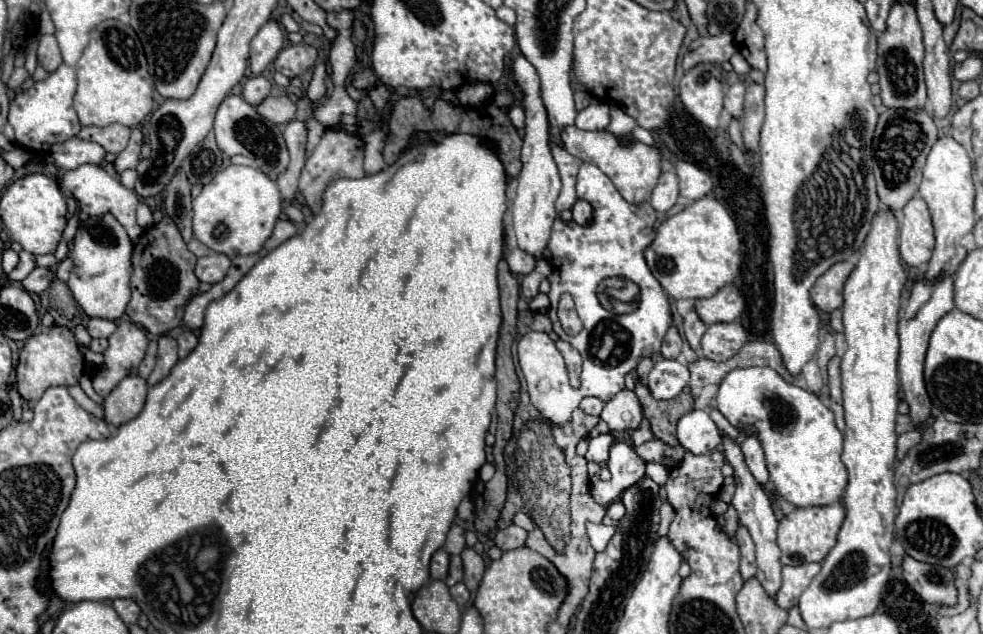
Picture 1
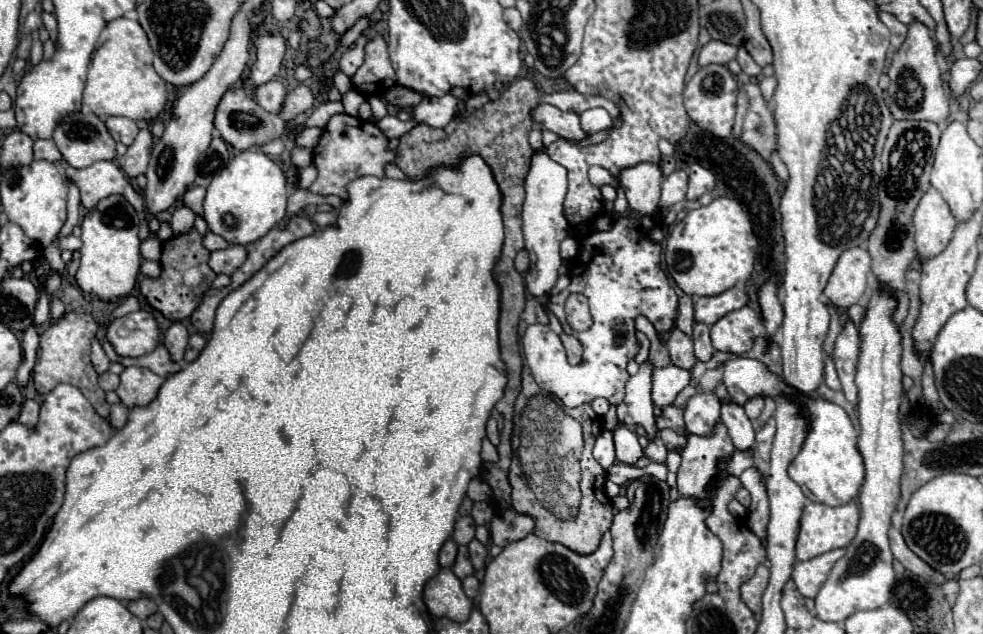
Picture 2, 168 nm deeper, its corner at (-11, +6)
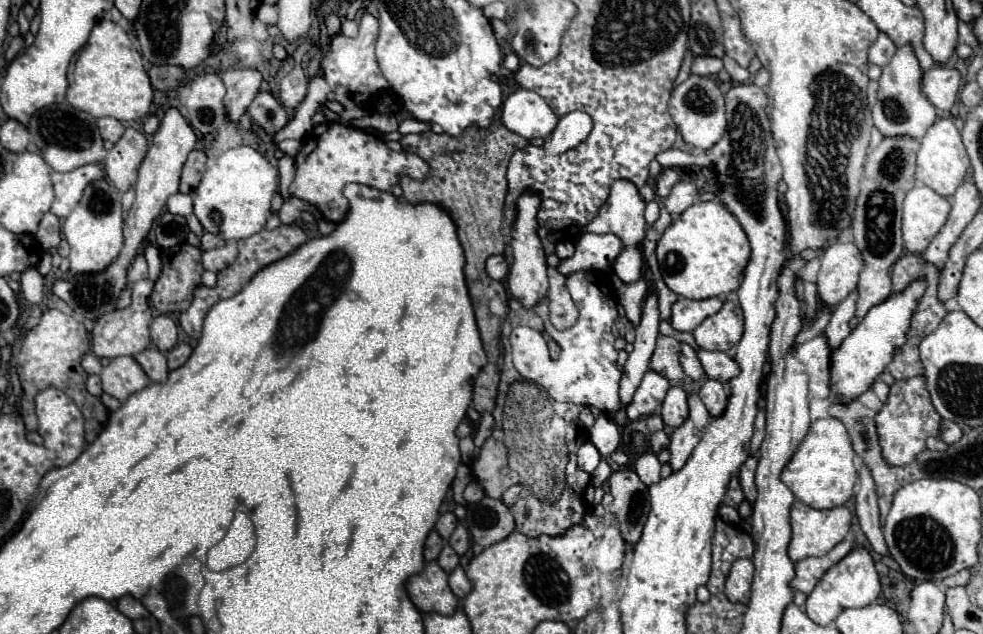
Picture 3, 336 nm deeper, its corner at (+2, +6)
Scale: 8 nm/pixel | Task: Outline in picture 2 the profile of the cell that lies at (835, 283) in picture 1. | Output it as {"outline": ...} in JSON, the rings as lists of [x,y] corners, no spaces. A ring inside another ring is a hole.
{"outline":[[[852,247],[840,255],[828,285],[824,289],[824,295],[842,309],[848,309],[850,305],[858,303],[858,299],[864,295],[868,285],[868,273],[870,273],[872,259],[868,251],[860,247]]]}

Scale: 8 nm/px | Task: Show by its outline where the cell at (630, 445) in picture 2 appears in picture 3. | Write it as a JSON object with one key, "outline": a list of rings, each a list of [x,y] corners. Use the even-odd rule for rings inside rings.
{"outline":[[[601,415],[593,429],[595,429],[595,435],[593,435],[593,429],[589,431],[589,439],[591,443],[595,443],[597,451],[605,457],[609,457],[609,453],[613,453],[621,441],[621,435],[619,435],[618,425],[609,417],[609,415]]]}

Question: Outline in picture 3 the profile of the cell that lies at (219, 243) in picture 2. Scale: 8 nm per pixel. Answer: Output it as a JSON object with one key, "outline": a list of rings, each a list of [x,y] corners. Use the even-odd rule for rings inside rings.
{"outline":[[[203,233],[201,237],[201,249],[215,249],[215,247],[223,247],[225,241],[219,235],[213,233]]]}

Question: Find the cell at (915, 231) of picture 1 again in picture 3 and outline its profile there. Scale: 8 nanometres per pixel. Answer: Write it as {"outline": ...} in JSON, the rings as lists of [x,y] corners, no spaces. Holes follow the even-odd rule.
{"outline":[[[915,185],[903,201],[903,243],[909,253],[923,253],[945,225],[951,203],[925,185]]]}

